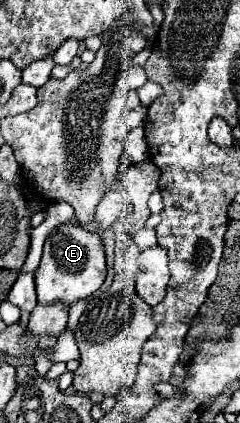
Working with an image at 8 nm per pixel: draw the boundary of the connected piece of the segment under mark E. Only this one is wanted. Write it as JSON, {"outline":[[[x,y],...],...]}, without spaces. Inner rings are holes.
{"outline":[[[64,224],[56,228],[44,244],[44,256],[38,272],[34,274],[38,304],[48,306],[54,302],[62,302],[64,306],[72,306],[78,300],[92,296],[106,280],[106,260],[104,260],[104,244],[100,236],[86,232],[82,226]]]}

